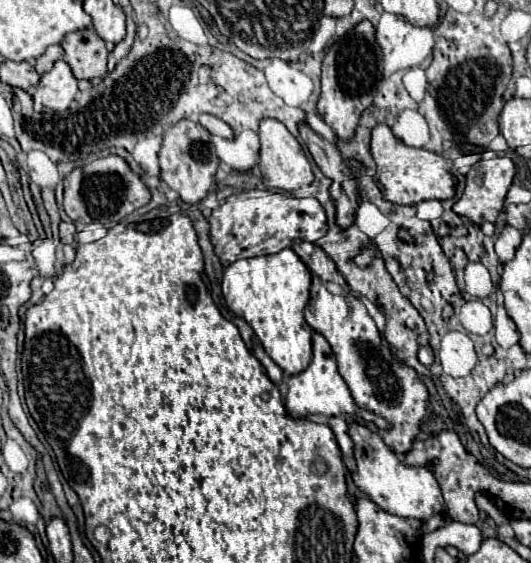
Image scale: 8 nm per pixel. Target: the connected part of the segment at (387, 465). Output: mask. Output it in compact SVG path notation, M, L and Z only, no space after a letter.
M352 424L348 434L354 440L354 456L360 466L360 470L352 478L356 486L372 498L372 502L376 502L382 510L394 516L416 518L416 520L426 520L434 514L446 514L446 502L442 490L430 470L426 470L424 466L418 468L404 466L402 464L404 454L392 454L392 450L388 450L388 446L384 446L384 442L366 426Z

